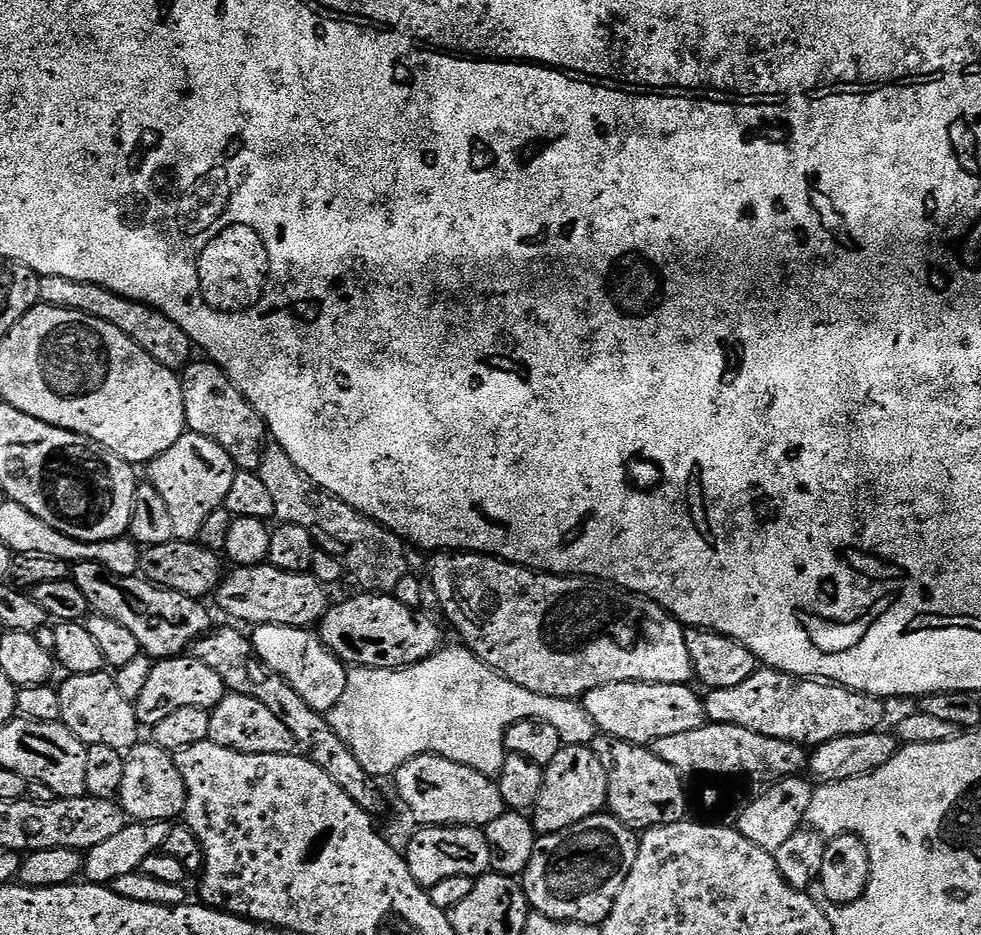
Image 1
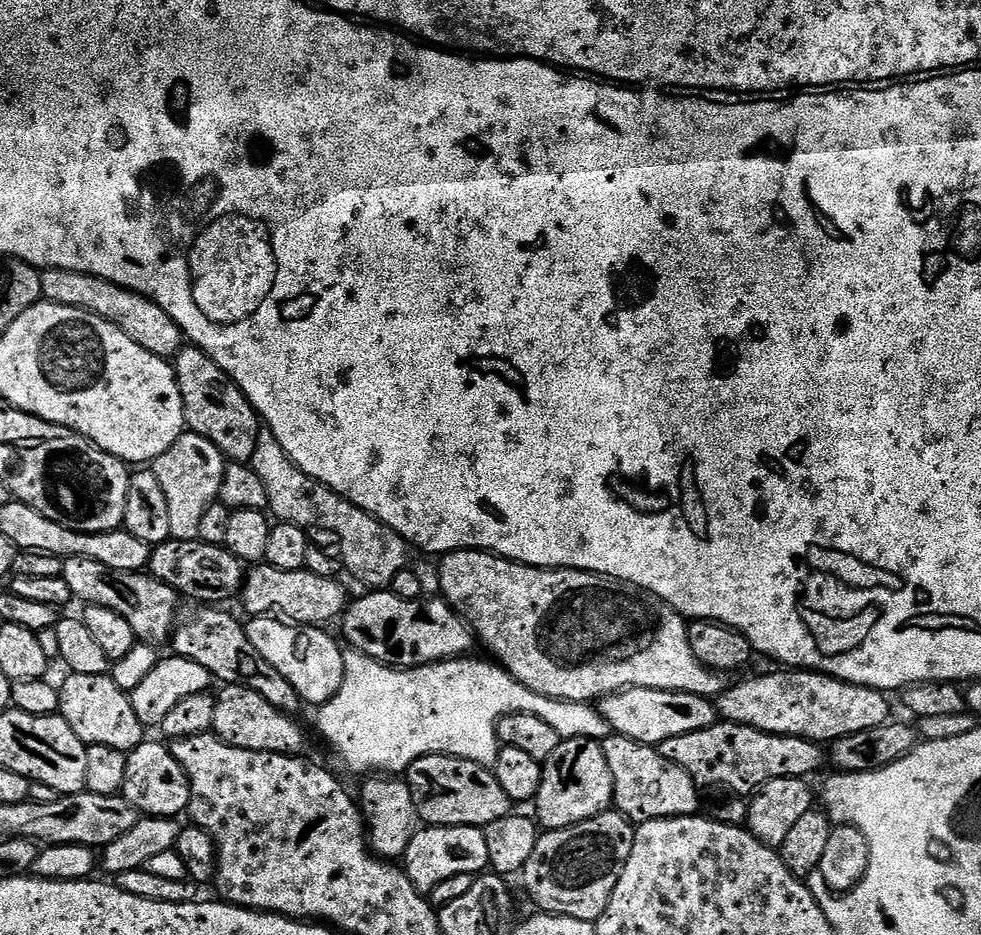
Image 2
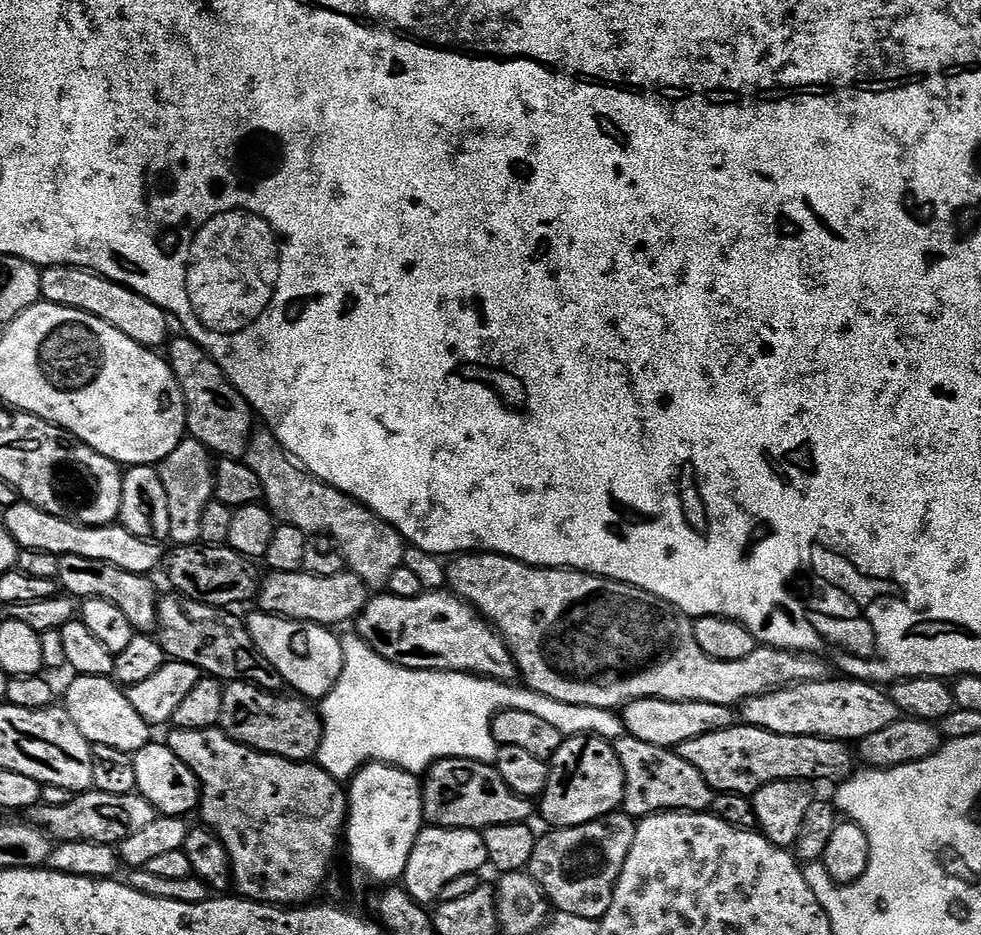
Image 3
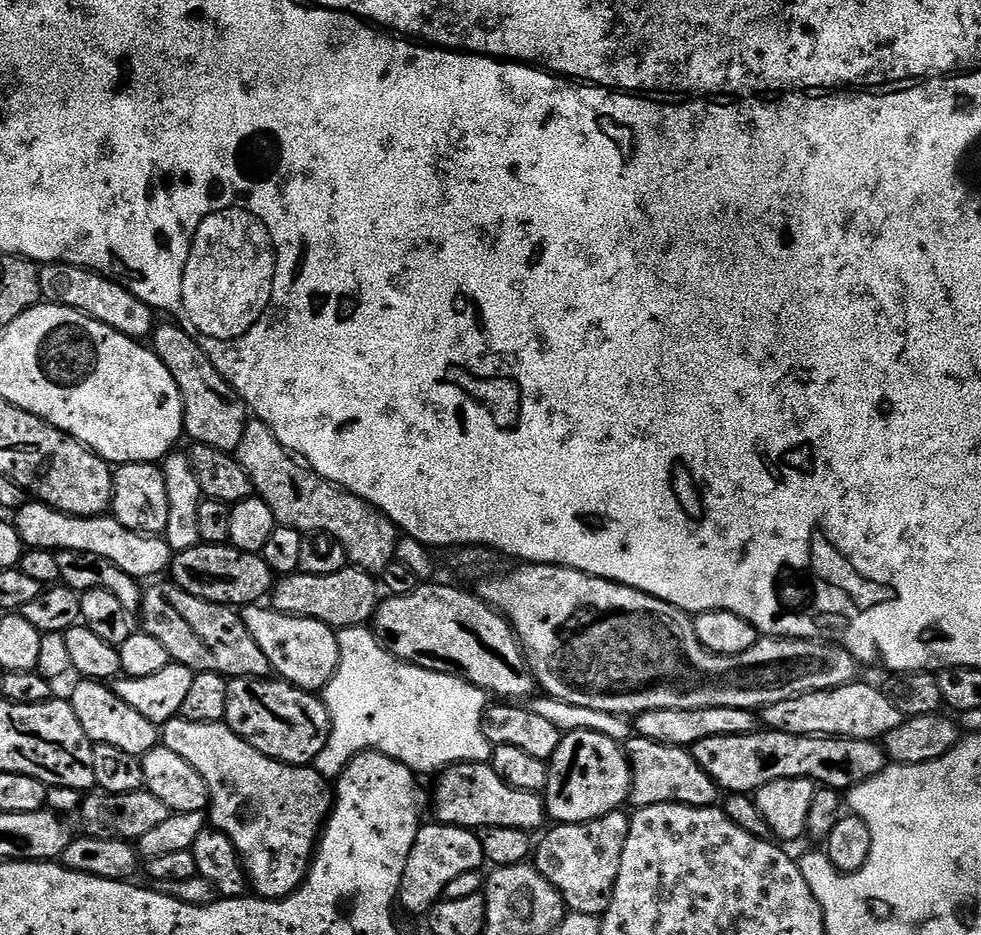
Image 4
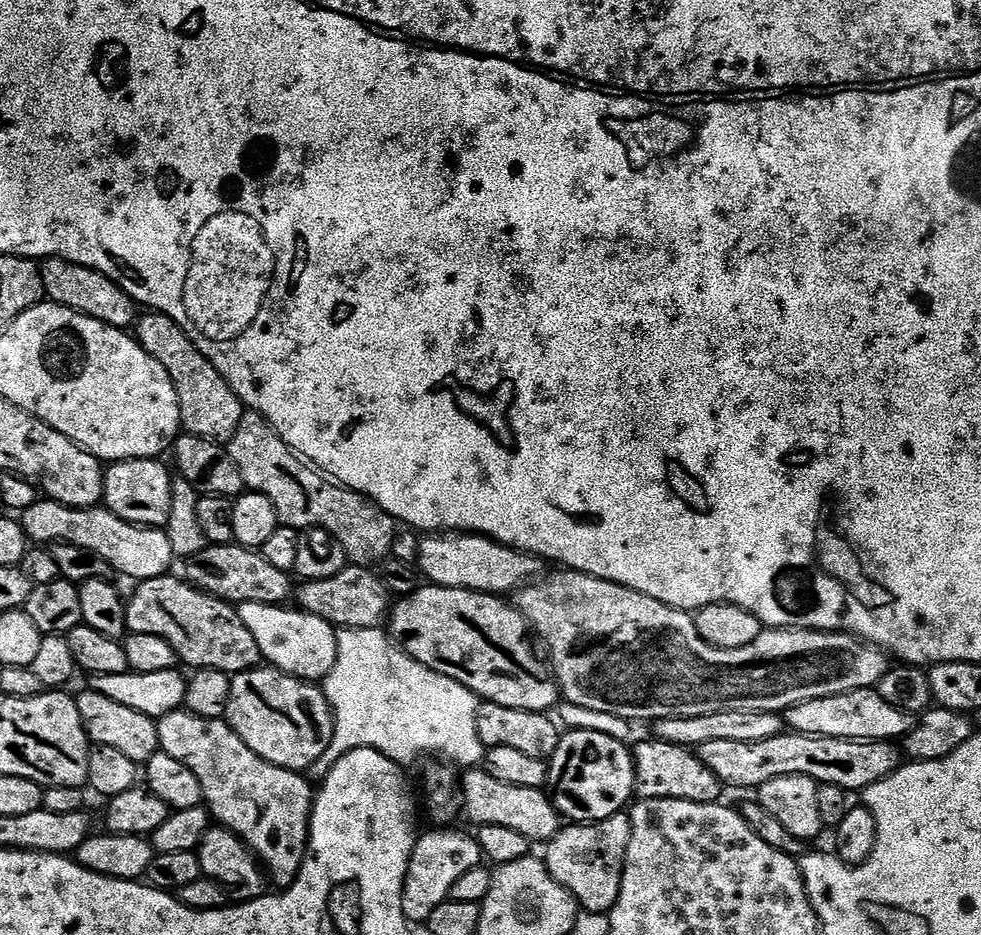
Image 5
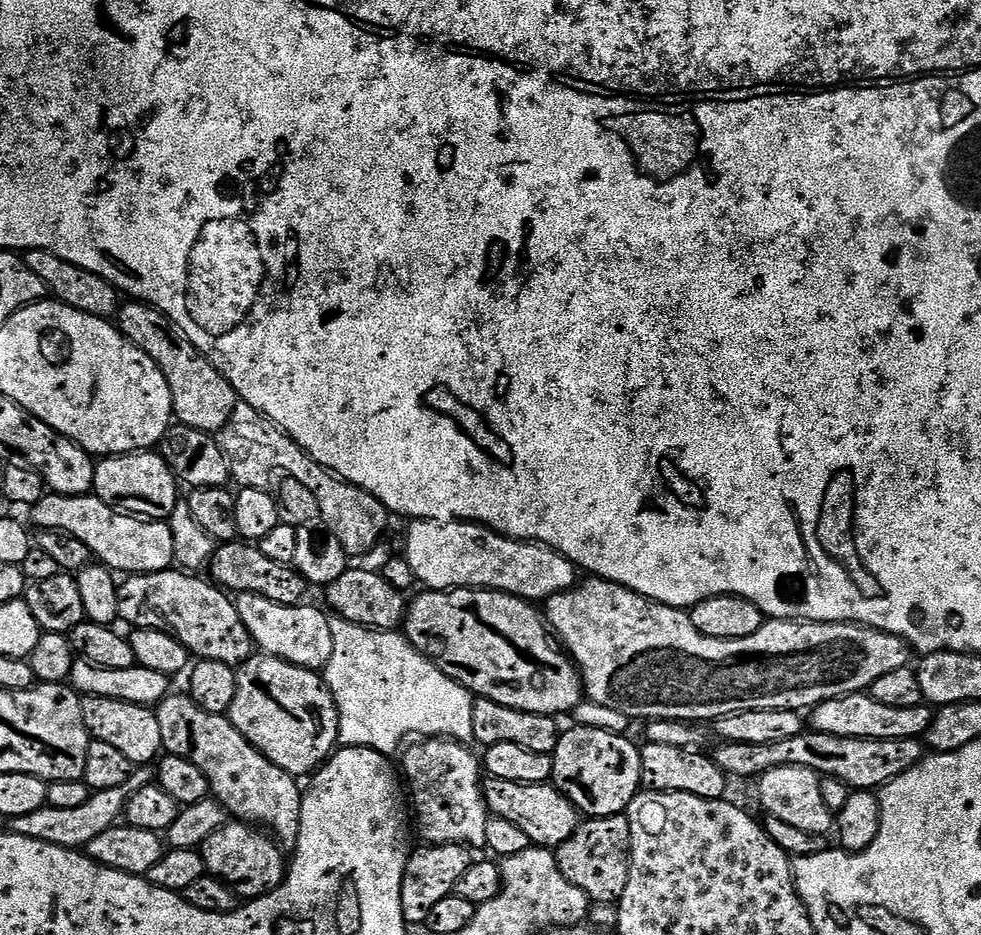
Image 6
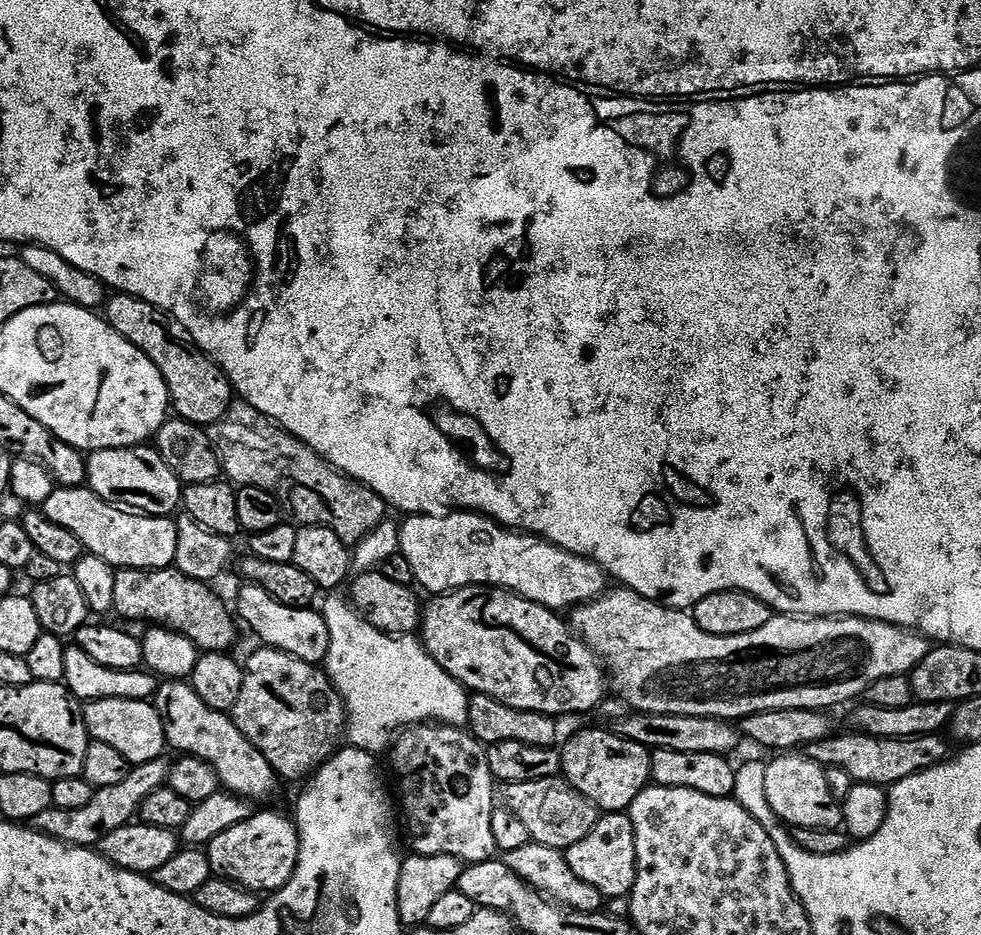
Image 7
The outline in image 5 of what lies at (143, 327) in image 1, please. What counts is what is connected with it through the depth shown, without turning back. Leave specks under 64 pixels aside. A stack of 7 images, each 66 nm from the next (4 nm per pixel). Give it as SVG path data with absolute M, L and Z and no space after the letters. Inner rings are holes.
M55 258L45 259L40 264L40 273L44 295L51 303L61 304L78 314L108 324L111 328L128 330L135 325L138 319L136 301L126 294L126 290L122 290L110 278L106 278L106 274L98 274L98 270L90 270L86 266L78 266Z

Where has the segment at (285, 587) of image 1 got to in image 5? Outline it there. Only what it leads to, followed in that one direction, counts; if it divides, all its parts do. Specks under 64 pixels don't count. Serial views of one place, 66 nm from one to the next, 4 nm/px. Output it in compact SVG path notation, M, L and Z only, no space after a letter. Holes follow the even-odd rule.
M349 566L334 574L334 578L303 581L294 600L303 611L330 622L337 629L380 628L390 615L390 593L372 568Z

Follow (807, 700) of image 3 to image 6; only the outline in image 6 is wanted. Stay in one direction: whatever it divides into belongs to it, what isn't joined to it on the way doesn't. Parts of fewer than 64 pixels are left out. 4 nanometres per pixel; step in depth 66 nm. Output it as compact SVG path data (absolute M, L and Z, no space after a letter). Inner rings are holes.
M852 692L848 696L830 698L816 705L810 712L810 724L817 732L825 732L831 736L854 738L855 740L914 740L923 737L934 715L933 709L927 703L909 708L898 706L882 706L870 694Z

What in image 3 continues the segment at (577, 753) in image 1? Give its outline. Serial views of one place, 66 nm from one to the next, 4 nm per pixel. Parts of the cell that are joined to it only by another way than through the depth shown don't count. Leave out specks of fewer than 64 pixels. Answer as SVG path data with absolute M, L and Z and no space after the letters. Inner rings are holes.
M570 736L560 743L559 750L552 755L548 766L548 781L544 795L539 797L538 812L552 828L573 828L586 822L594 822L603 816L610 816L624 803L624 775L616 757L613 741L600 736Z

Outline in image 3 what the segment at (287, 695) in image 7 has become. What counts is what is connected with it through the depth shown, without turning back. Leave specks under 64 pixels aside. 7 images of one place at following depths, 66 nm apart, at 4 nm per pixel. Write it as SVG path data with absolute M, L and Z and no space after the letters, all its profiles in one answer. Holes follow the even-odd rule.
M241 679L231 681L222 694L222 718L220 719L219 727L223 728L230 739L236 740L240 744L245 744L245 746L253 748L256 752L265 752L271 756L281 756L287 760L311 761L315 757L316 751L320 749L324 723L320 721L319 711L309 701L295 694L284 695L267 692Z

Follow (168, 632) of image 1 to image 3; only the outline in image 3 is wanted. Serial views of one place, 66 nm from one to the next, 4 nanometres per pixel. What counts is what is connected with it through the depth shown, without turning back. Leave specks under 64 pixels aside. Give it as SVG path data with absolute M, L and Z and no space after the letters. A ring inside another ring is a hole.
M62 556L58 562L56 575L59 587L67 595L83 602L90 598L106 598L106 602L114 602L122 614L126 614L130 626L137 633L148 634L156 628L156 606L158 591L151 584L148 576L130 574L126 570L118 570L110 562L98 562L94 558L78 558L77 556Z

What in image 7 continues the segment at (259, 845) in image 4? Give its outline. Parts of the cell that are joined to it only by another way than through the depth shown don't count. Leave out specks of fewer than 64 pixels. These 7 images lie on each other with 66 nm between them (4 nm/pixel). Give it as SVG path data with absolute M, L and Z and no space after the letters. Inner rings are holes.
M164 680L156 689L154 703L166 730L168 748L176 754L196 756L202 762L214 766L223 791L249 802L264 800L276 792L278 777L266 758L238 730L231 715L210 710L191 686L182 680Z

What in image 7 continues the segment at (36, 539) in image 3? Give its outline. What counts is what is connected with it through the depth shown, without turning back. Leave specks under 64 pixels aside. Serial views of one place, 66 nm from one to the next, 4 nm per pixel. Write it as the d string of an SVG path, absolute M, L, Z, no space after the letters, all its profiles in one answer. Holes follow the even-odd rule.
M57 486L54 494L46 498L42 506L46 518L57 526L70 530L74 538L82 542L85 553L110 562L112 567L159 570L173 567L178 550L178 530L175 519L166 516L145 516L125 510L115 504L107 504L87 486L62 488Z

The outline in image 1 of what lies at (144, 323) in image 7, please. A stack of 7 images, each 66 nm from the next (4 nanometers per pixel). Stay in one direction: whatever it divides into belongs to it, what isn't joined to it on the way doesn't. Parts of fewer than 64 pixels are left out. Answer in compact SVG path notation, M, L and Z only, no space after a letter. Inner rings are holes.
M200 358L183 369L182 383L187 431L202 438L210 438L210 442L218 442L218 446L230 454L239 471L259 472L264 450L270 444L268 425L256 407L236 389L235 382L217 364L207 358Z

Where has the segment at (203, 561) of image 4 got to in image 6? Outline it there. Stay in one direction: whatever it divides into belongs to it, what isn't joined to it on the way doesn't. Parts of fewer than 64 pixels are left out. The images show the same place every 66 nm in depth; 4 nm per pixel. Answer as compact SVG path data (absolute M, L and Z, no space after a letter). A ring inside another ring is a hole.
M252 542L221 543L210 561L211 568L211 579L229 593L258 594L270 598L270 602L278 602L278 606L301 606L307 601L304 599L310 591L308 580L295 566L266 558L266 554L262 554L262 550Z

